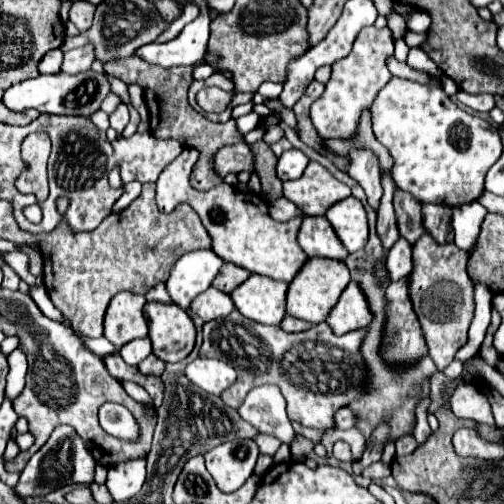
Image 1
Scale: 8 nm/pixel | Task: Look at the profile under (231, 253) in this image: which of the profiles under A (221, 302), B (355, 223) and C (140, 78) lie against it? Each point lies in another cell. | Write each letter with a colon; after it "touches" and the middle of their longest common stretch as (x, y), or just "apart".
A: apart
B: apart
C: touches (190, 183)

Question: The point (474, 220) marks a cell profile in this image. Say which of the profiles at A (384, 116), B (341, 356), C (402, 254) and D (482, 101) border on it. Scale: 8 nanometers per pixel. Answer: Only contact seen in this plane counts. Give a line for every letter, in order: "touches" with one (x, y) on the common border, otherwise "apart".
A: touches (464, 204)
B: apart
C: apart
D: apart

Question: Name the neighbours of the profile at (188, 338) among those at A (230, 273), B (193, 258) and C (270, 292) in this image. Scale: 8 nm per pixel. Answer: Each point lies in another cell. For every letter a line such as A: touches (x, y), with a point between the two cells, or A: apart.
A: apart
B: touches (178, 306)
C: apart

